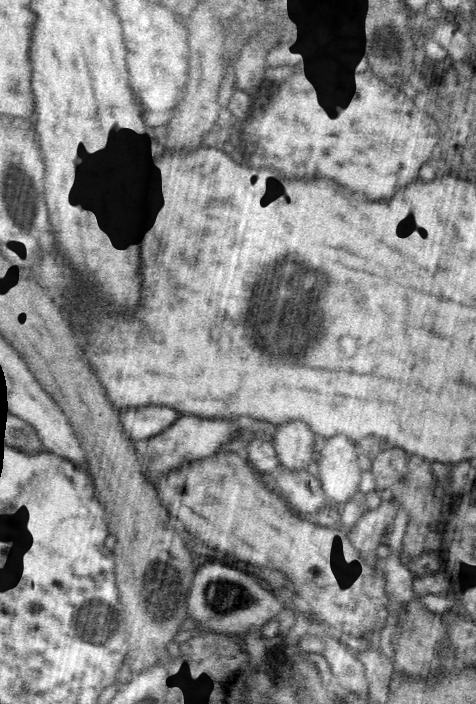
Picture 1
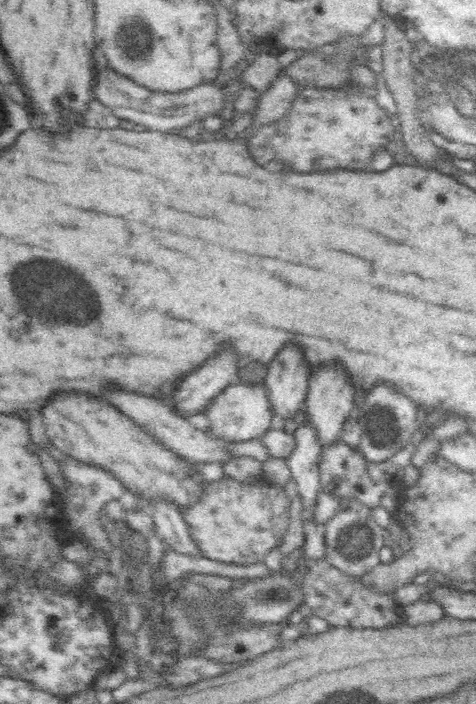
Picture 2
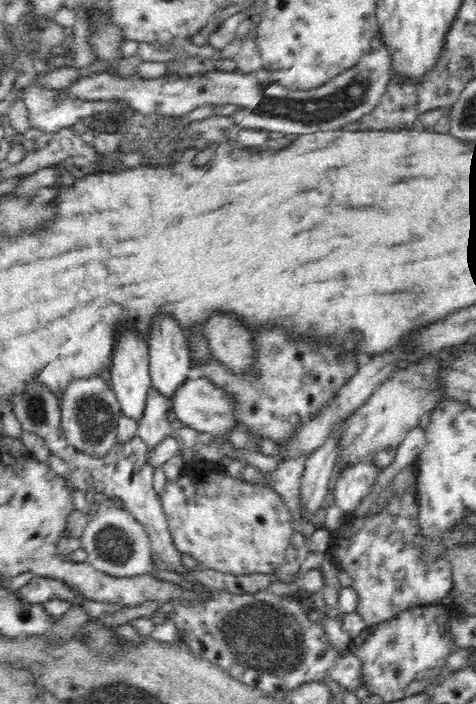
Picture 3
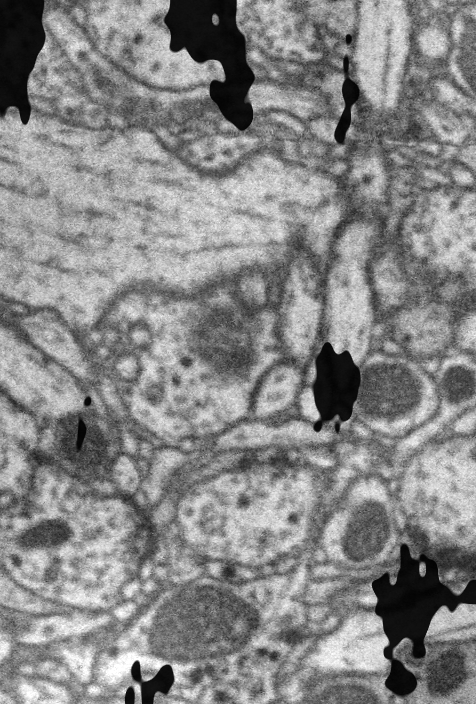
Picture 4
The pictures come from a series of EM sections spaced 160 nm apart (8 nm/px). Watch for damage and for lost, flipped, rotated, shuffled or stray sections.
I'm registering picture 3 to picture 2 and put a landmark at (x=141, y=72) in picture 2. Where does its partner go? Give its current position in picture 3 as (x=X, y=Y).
(x=328, y=75)

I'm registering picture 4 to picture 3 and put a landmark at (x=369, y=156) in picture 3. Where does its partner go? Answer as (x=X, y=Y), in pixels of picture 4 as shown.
(x=96, y=154)

